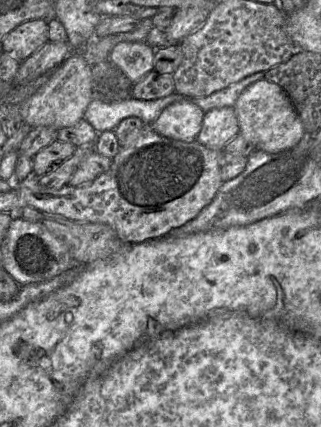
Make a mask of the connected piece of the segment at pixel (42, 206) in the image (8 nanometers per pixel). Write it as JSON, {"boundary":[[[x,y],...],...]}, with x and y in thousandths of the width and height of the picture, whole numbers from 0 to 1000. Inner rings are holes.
{"boundary":[[[452,290],[445,309],[414,335],[396,344],[374,347],[364,363],[349,372],[340,398],[308,410],[280,429],[265,429],[246,436],[218,436],[215,431],[206,431],[187,443],[134,443],[115,431],[112,417],[93,415],[87,422],[53,429],[50,436],[59,440],[62,457],[78,482],[103,485],[140,499],[178,501],[212,515],[330,525],[346,529],[361,541],[383,569],[439,569],[523,550],[539,536],[548,536],[607,511],[629,494],[629,489],[664,468],[682,440],[695,431],[688,412],[688,372],[695,356],[698,351],[651,347],[626,337],[614,326],[601,330],[564,330],[514,321],[489,311],[474,300],[470,290]]]}

